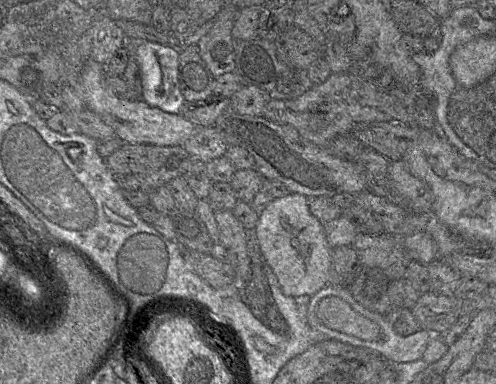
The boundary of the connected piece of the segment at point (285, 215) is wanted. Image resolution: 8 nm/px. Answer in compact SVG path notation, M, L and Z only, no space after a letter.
M288 193L273 199L259 214L253 230L264 261L277 277L284 295L312 296L329 284L334 248L326 238L324 224L310 212L306 196Z

